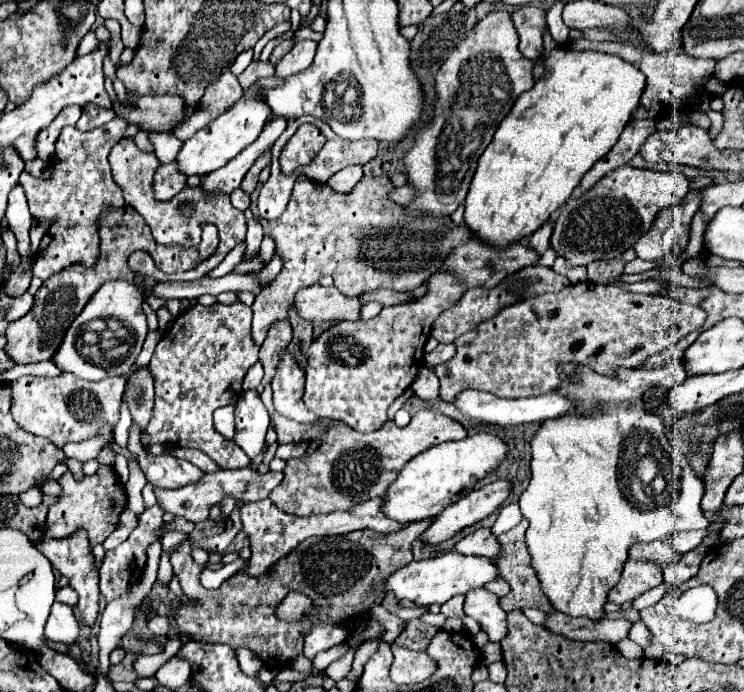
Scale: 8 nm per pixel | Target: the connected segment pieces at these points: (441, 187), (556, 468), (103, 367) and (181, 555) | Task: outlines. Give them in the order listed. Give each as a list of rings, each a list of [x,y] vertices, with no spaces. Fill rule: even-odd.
[[[494,10],[488,16],[484,16],[474,26],[474,30],[454,48],[454,52],[448,56],[448,60],[436,74],[438,100],[434,104],[434,118],[416,134],[412,150],[404,156],[408,182],[418,188],[418,198],[406,206],[410,214],[452,214],[458,208],[458,204],[464,202],[466,192],[470,188],[470,180],[478,168],[478,158],[482,156],[484,148],[492,142],[496,128],[500,126],[502,118],[510,112],[516,98],[532,88],[532,70],[534,62],[518,52],[518,34],[512,24],[510,12],[506,10]]]
[[[671,361],[664,368],[652,368],[652,370],[616,368],[614,376],[604,376],[588,366],[584,368],[582,364],[578,364],[570,376],[574,380],[568,380],[568,374],[562,370],[560,372],[562,384],[554,392],[572,400],[578,406],[578,412],[554,420],[544,420],[536,428],[530,440],[532,480],[520,496],[520,510],[524,518],[530,520],[530,526],[526,530],[526,544],[532,556],[532,566],[550,602],[556,606],[558,612],[570,614],[574,618],[586,616],[590,620],[600,620],[604,612],[602,606],[606,602],[606,594],[612,588],[612,584],[620,580],[624,562],[628,560],[628,552],[636,542],[652,542],[684,530],[702,530],[708,528],[710,522],[706,520],[700,508],[700,500],[704,496],[704,482],[692,472],[684,454],[674,444],[670,444],[666,436],[664,418],[644,408],[646,390],[653,387],[669,390],[684,382],[686,376],[682,362]],[[648,442],[658,442],[656,446],[664,450],[664,456],[668,456],[672,464],[678,468],[672,474],[674,478],[666,478],[668,480],[666,494],[660,496],[646,494],[644,486],[632,480],[630,466],[640,458],[638,456],[640,446]],[[654,506],[656,508],[660,506],[662,514],[654,514],[652,512]]]
[[[114,280],[104,284],[84,306],[84,310],[74,318],[70,328],[64,334],[64,340],[60,342],[58,350],[52,356],[52,362],[62,370],[62,372],[72,372],[84,380],[102,380],[108,376],[120,376],[130,372],[136,356],[142,350],[144,338],[146,338],[146,316],[140,308],[144,302],[144,296],[140,292],[140,286],[136,282],[124,282],[124,280]],[[94,318],[102,320],[116,320],[114,328],[108,328],[106,332],[100,332],[100,342],[96,346],[86,346],[82,340],[84,334],[84,324],[88,324]]]
[[[432,518],[428,520],[420,520],[420,522],[412,522],[408,528],[404,528],[404,532],[394,532],[392,536],[376,536],[376,532],[372,530],[358,530],[352,534],[344,534],[344,536],[312,536],[308,540],[304,540],[292,554],[284,556],[282,560],[278,560],[278,564],[272,568],[272,572],[268,576],[260,576],[260,578],[252,578],[252,576],[244,576],[240,572],[236,572],[234,576],[230,576],[226,582],[222,582],[222,586],[218,590],[206,590],[198,576],[200,576],[200,566],[194,562],[192,558],[192,542],[184,540],[172,554],[170,562],[174,568],[183,593],[188,598],[196,598],[198,604],[182,604],[180,608],[172,606],[172,614],[178,622],[178,626],[182,630],[186,630],[194,640],[202,640],[202,642],[214,642],[214,644],[228,644],[230,648],[248,648],[252,650],[266,666],[276,668],[276,670],[284,670],[292,664],[294,658],[298,658],[302,654],[304,648],[304,640],[300,636],[300,628],[288,628],[288,624],[280,624],[274,616],[274,606],[284,598],[284,592],[288,590],[300,590],[306,596],[312,596],[312,600],[316,600],[316,604],[320,604],[320,608],[324,608],[324,614],[328,614],[332,620],[336,618],[344,618],[344,616],[354,616],[354,614],[362,614],[366,610],[370,610],[372,606],[376,606],[382,596],[384,596],[384,584],[386,578],[396,572],[398,568],[402,568],[404,564],[412,562],[412,542],[432,524]]]

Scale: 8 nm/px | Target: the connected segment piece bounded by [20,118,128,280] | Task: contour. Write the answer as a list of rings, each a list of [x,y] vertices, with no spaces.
[[[114,118],[92,132],[80,132],[74,126],[68,126],[64,128],[56,144],[52,174],[48,178],[36,178],[28,172],[22,172],[20,184],[26,190],[30,214],[34,218],[46,218],[50,222],[34,256],[34,276],[46,280],[50,274],[74,262],[92,264],[96,260],[96,216],[100,214],[102,206],[124,206],[124,190],[112,180],[108,154],[114,144],[124,138],[126,128],[128,124],[124,118]]]

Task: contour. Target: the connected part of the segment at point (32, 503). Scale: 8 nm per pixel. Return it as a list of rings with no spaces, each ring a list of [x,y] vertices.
[[[30,488],[26,492],[18,495],[22,500],[23,504],[28,507],[36,507],[38,506],[43,499],[43,493],[39,488]]]

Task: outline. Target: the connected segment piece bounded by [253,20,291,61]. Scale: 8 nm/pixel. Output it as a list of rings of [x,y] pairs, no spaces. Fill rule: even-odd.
[[[289,20],[289,21],[280,23],[278,25],[276,25],[274,28],[267,31],[265,33],[265,35],[256,43],[256,45],[253,48],[253,51],[254,51],[253,60],[254,61],[259,60],[258,56],[261,53],[264,46],[266,45],[266,43],[268,43],[270,40],[276,38],[277,36],[279,36],[279,34],[282,34],[290,29],[291,29],[291,21]]]

